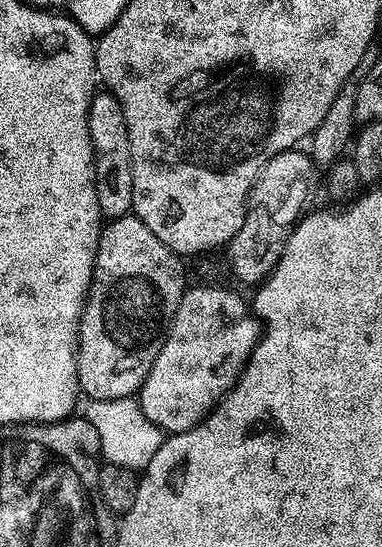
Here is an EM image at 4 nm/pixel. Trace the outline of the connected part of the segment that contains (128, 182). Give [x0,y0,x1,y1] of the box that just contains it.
[88,92,133,218]

